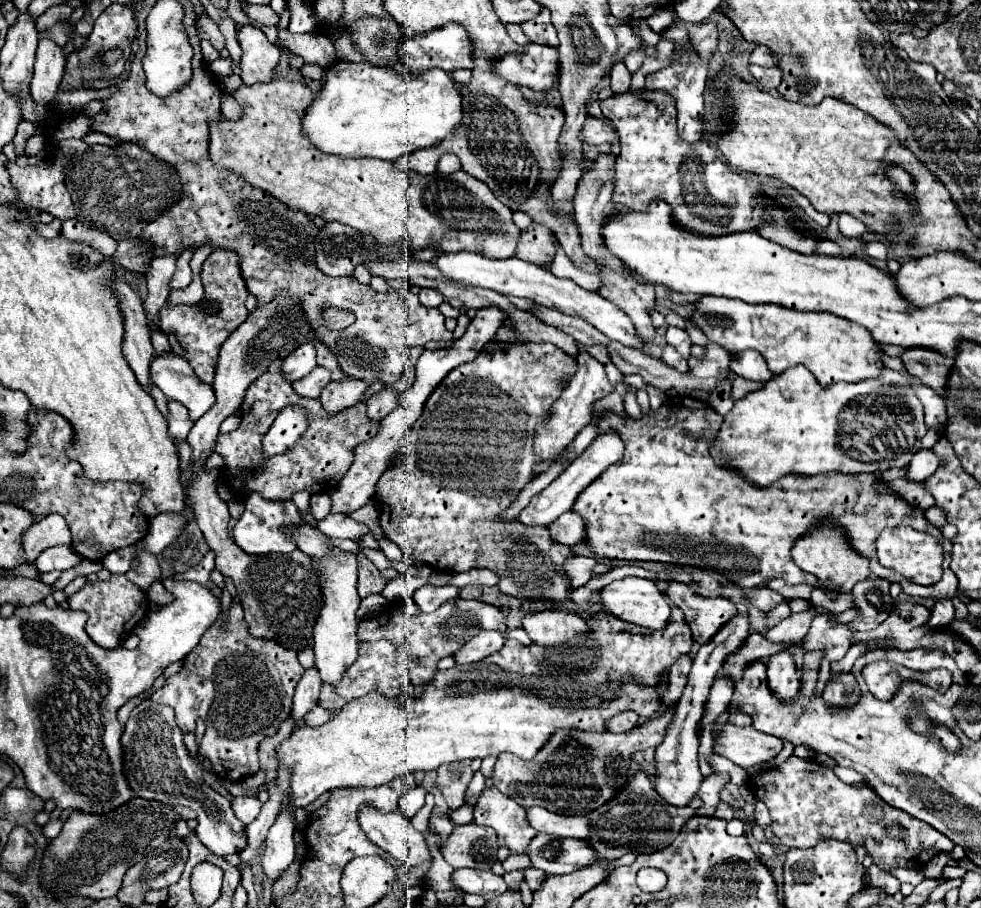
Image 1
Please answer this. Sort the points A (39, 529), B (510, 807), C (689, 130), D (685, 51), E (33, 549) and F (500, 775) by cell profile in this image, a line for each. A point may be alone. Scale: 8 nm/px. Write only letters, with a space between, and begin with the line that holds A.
A E
B
C D
F

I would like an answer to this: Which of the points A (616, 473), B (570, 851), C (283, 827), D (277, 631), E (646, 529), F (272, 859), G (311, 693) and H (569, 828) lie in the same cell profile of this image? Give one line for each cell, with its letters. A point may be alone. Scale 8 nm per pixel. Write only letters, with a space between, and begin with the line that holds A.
A E
B
C F
D
G
H

